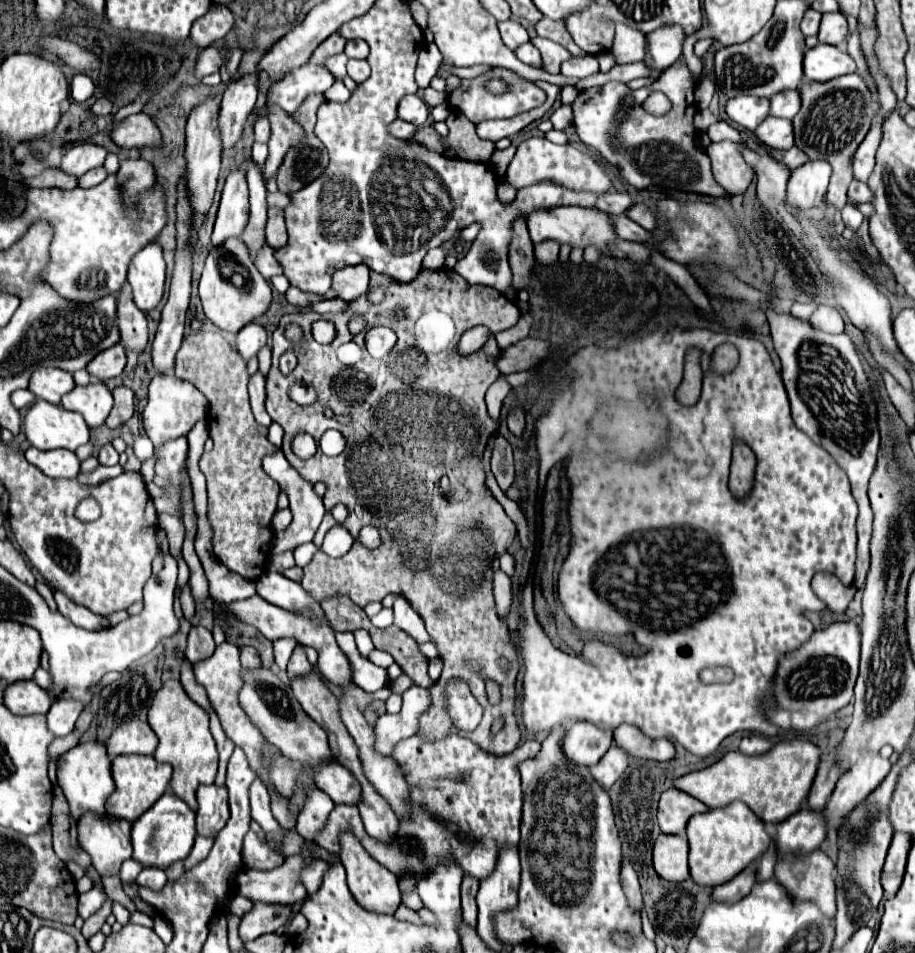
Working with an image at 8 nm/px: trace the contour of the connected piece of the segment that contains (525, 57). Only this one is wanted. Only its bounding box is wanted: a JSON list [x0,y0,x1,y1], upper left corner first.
[514,41,540,67]

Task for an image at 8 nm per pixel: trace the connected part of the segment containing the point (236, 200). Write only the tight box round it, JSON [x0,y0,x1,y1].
[212,167,248,245]

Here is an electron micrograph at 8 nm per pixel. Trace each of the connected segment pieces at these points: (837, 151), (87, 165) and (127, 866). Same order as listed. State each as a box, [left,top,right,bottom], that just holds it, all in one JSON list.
[[792,73,874,209],[60,143,108,177],[120,859,142,883]]

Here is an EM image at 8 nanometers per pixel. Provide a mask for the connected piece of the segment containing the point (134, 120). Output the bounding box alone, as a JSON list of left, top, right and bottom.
[112,113,162,149]

